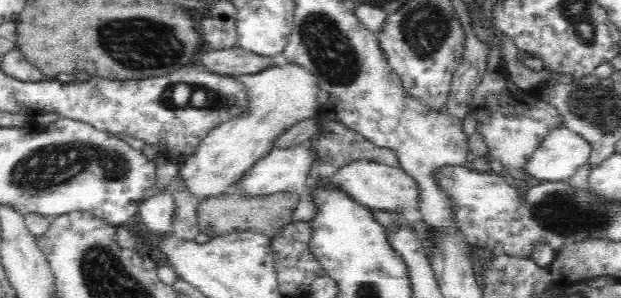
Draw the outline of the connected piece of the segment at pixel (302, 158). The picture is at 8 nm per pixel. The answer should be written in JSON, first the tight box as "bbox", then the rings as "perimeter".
{"bbox":[227,146,317,222],"perimeter":[[[297,146],[287,149],[274,148],[267,156],[253,164],[253,167],[245,172],[245,176],[241,176],[241,180],[237,184],[233,184],[231,192],[227,193],[238,194],[239,197],[263,197],[280,192],[293,192],[299,196],[299,201],[291,220],[292,222],[308,222],[317,212],[315,205],[313,205],[313,199],[308,195],[307,186],[307,178],[312,168],[314,155],[315,151],[311,146]]]}

